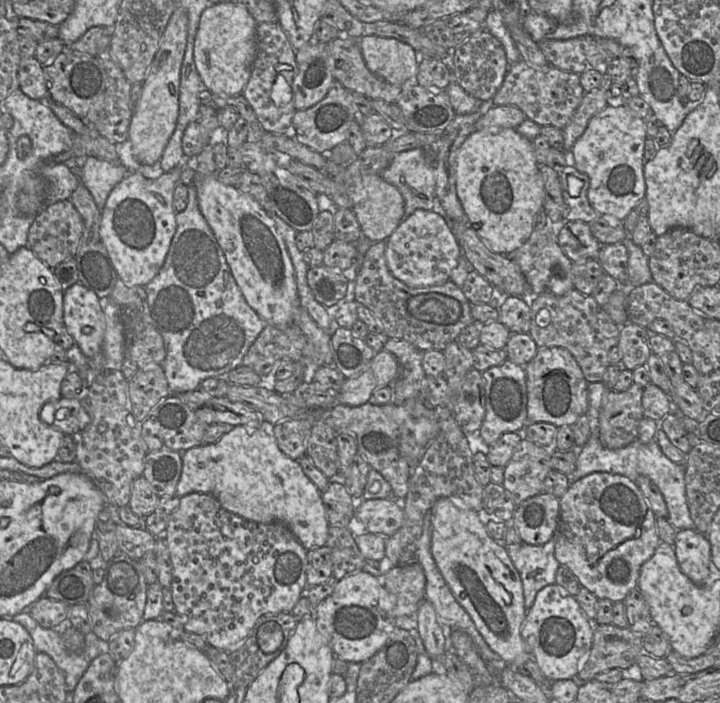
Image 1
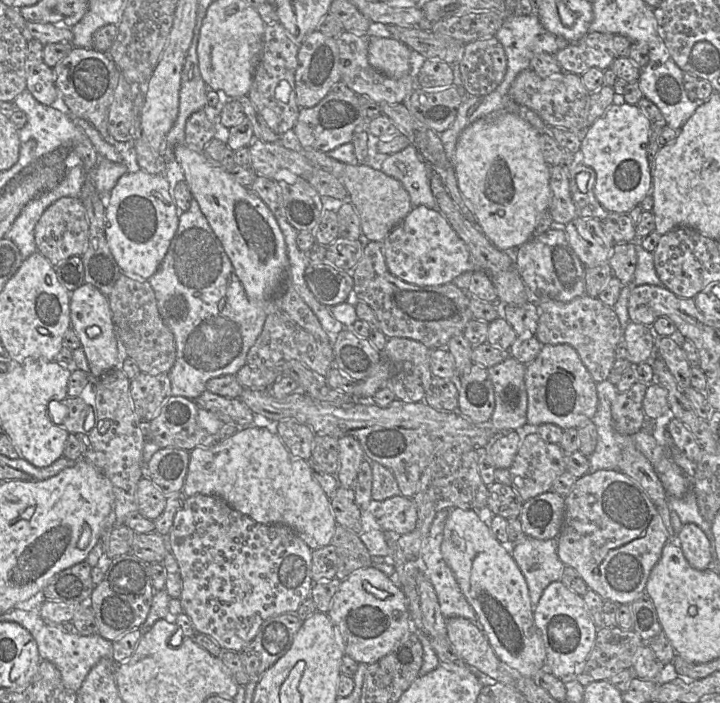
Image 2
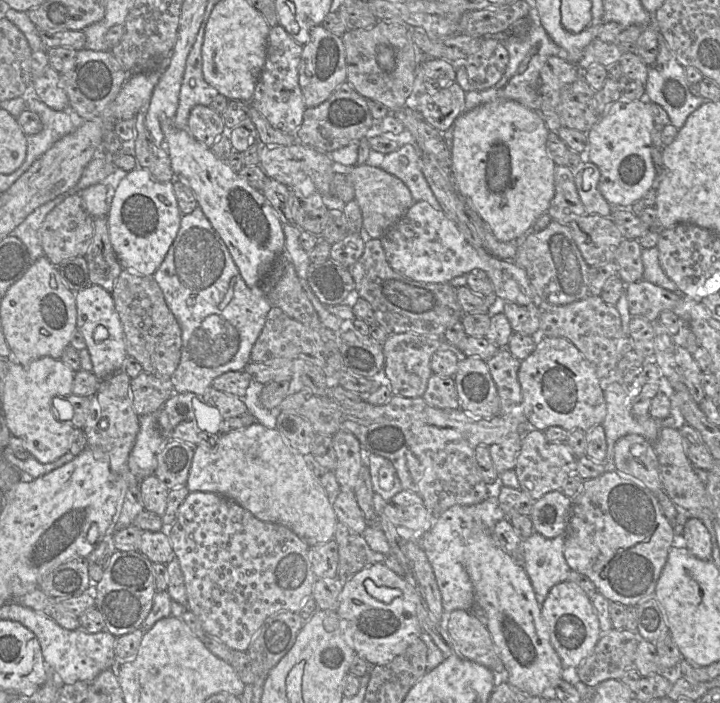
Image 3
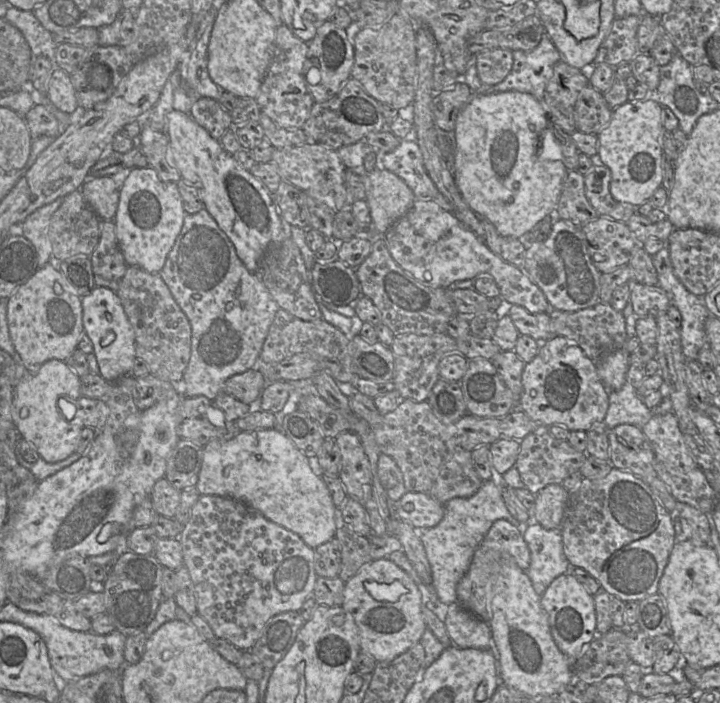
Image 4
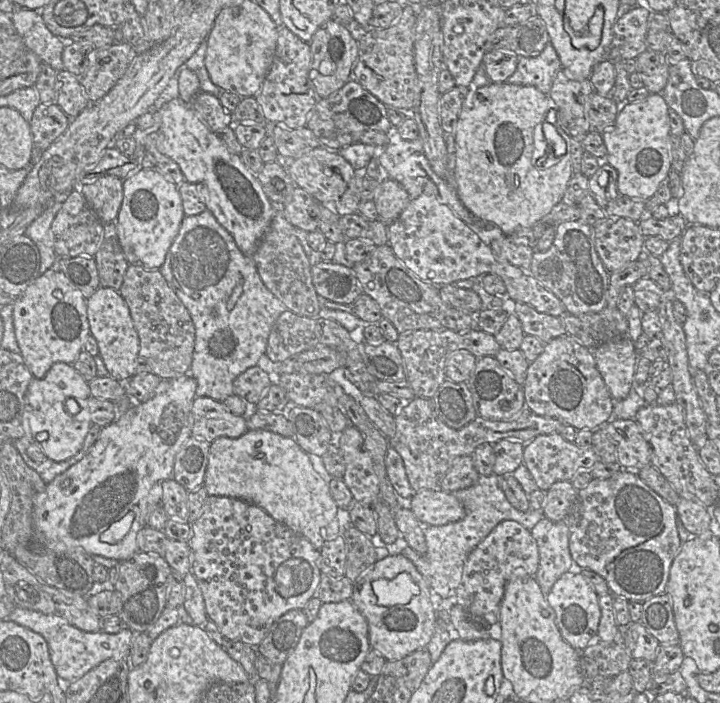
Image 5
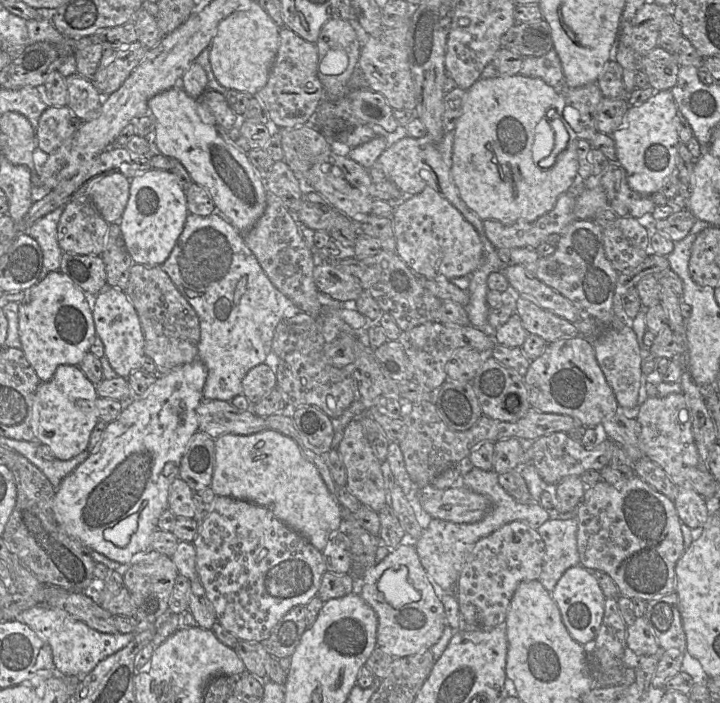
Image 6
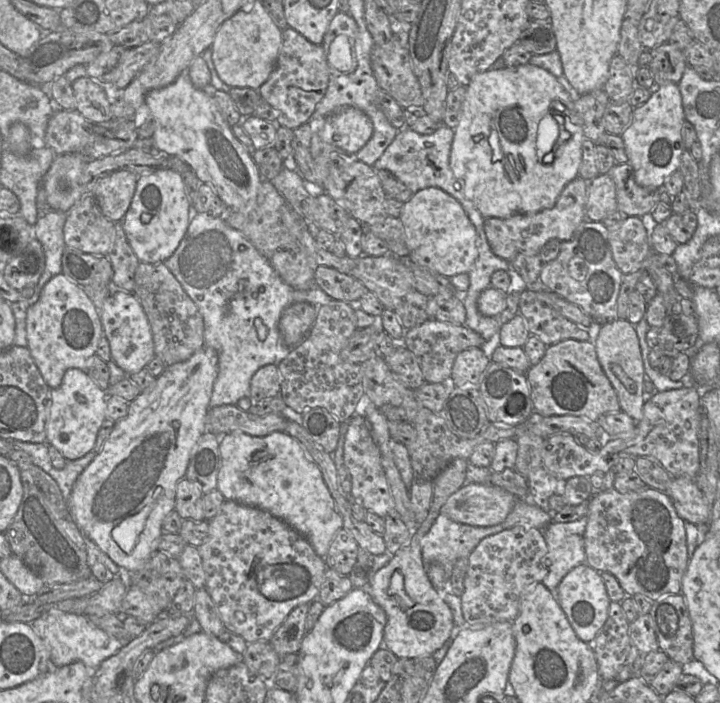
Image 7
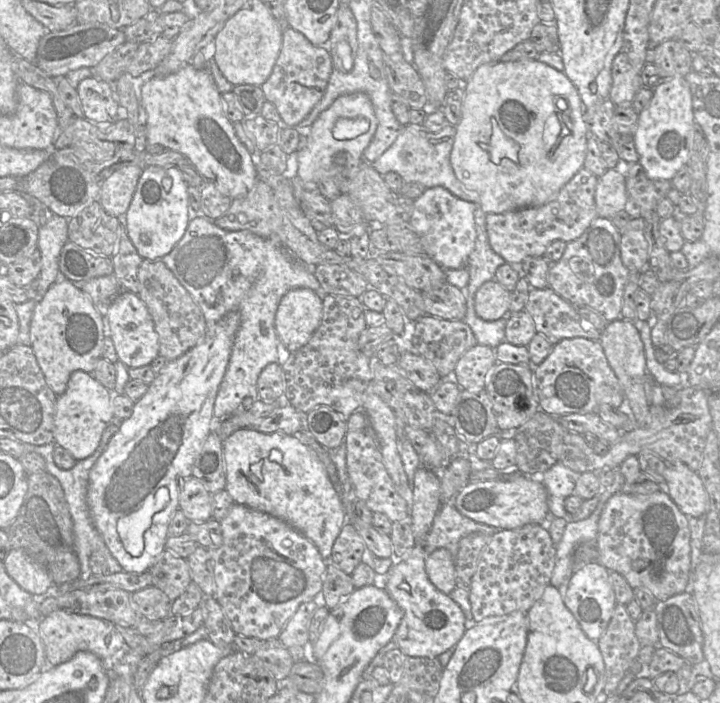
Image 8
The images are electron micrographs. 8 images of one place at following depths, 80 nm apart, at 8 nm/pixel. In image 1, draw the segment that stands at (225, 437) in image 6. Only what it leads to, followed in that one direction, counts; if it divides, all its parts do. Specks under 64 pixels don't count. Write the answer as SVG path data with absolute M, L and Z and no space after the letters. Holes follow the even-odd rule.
M234 426L231 431L225 433L217 442L212 444L201 444L196 447L192 447L182 452L182 471L180 478L176 486L176 493L178 497L187 495L189 493L198 492L205 493L214 496L221 506L229 512L239 515L247 520L259 523L281 523L288 527L290 531L295 535L298 541L306 550L314 548L320 548L326 545L328 539L328 531L330 523L327 519L326 510L322 502L322 492L317 486L305 475L297 460L288 457L279 448L276 438L274 435L267 434L264 430L257 427L245 427L245 426Z

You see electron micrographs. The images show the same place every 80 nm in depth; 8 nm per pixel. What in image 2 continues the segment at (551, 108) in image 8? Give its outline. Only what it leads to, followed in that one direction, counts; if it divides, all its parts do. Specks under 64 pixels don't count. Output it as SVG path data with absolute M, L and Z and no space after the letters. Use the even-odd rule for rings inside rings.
M509 110L494 111L493 113L474 121L461 132L457 140L454 154L454 169L457 177L458 188L464 197L466 204L474 213L479 225L479 230L497 249L512 255L512 251L517 250L518 247L533 236L533 230L538 219L543 212L548 212L551 202L551 189L549 186L550 166L545 162L543 157L540 145L540 134L529 122L516 113L509 112Z

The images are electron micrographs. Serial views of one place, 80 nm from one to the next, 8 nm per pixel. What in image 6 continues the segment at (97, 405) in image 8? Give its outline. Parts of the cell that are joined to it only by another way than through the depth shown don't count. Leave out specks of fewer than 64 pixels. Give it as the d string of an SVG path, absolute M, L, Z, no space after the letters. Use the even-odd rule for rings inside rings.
M58 366L53 378L41 382L36 390L31 419L34 441L48 446L57 460L70 460L85 451L92 430L99 421L95 405L98 397L96 385L86 378L78 366ZM77 398L87 400L89 405L79 407Z

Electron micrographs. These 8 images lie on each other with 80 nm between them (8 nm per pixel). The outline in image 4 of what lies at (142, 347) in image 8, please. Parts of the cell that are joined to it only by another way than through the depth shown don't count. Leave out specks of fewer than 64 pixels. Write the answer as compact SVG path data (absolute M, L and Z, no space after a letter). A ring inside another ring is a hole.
M95 286L91 293L82 297L84 333L93 344L100 376L108 382L116 382L131 374L135 356L135 333L117 293L107 287Z

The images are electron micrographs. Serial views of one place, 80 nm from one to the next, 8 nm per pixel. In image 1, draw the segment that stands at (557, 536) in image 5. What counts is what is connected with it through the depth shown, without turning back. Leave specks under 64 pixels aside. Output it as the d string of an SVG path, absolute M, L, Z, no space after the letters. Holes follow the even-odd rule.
M554 536L542 545L525 542L508 544L506 551L517 569L523 587L524 605L530 609L536 594L545 586L554 584L560 563L554 556Z

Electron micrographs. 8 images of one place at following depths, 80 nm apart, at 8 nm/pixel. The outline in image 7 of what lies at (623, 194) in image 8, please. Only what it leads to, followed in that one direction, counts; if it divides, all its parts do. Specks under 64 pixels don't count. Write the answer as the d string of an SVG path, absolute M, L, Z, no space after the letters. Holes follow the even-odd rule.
M607 173L599 174L588 182L585 204L586 219L602 221L607 214L617 209L615 184Z

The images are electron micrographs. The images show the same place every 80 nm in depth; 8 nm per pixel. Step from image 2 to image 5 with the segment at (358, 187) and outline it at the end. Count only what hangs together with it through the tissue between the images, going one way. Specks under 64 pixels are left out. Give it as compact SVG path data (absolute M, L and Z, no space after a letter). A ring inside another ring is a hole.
M387 178L375 189L373 201L378 219L389 225L406 208L410 201L407 191L395 180Z

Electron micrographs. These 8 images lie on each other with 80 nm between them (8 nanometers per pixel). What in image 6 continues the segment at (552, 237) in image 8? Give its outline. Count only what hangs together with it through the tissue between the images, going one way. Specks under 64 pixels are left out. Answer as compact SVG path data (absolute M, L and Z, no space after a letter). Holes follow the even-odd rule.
M569 192L560 195L552 210L531 222L507 225L497 220L483 220L485 234L496 249L536 249L547 236L561 234L576 219L573 214L576 197Z

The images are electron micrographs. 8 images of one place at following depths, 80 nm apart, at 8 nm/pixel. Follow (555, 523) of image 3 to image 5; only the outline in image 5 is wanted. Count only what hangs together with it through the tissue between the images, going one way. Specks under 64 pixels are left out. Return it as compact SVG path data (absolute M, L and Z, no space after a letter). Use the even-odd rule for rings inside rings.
M568 480L555 482L547 491L542 512L545 518L553 521L563 521L570 512L578 490Z

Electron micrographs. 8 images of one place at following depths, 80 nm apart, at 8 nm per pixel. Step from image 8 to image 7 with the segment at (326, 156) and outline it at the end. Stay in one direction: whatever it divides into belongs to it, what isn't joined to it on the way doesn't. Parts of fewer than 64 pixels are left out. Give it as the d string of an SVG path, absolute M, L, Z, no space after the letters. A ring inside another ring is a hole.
M350 106L327 116L317 132L323 143L356 154L371 138L373 124L363 111Z

